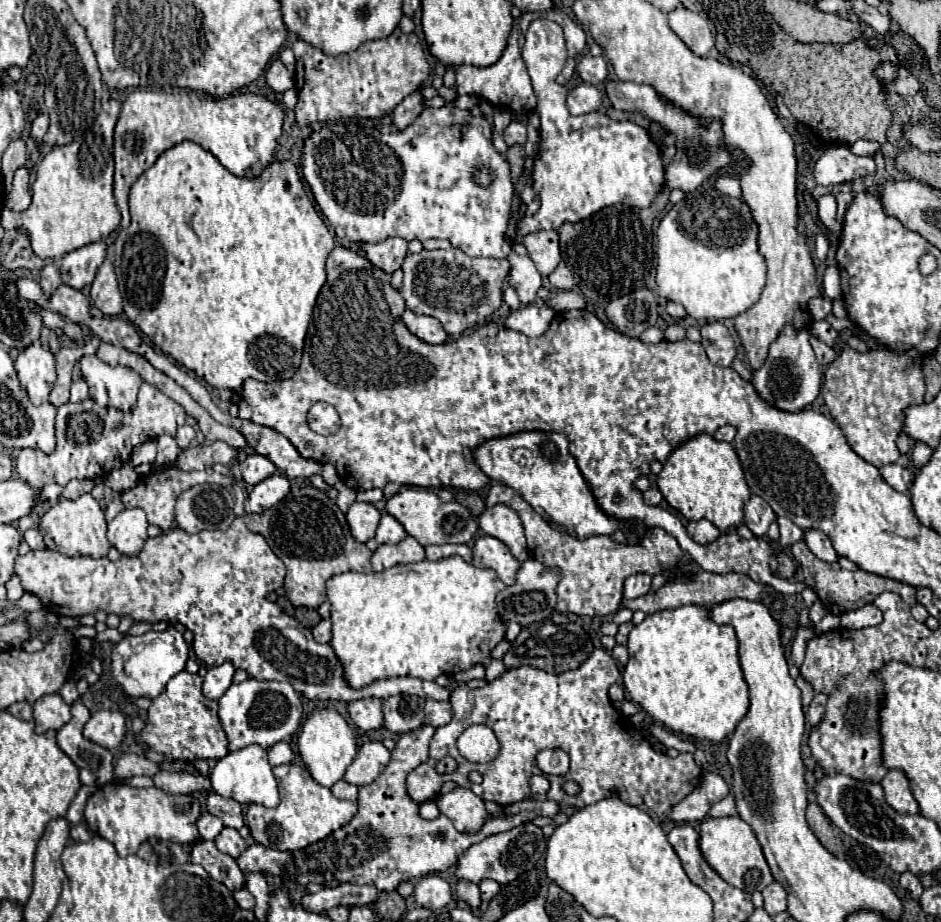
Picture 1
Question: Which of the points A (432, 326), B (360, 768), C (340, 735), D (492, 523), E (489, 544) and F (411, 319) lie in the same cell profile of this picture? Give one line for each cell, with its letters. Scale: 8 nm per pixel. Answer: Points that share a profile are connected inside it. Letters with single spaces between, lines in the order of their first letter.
A F
B
C
D
E

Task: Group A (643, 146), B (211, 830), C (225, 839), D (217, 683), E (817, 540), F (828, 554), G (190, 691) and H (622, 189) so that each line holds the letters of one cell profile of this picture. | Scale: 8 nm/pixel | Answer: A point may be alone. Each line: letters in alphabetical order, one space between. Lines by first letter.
A H
B
C
D
E F
G

